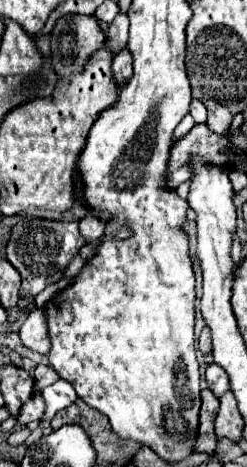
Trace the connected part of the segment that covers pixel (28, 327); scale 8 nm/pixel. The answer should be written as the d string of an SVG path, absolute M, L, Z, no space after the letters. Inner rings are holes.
M36 308L28 320L20 326L18 330L22 344L34 352L46 354L50 350L50 338L48 338L48 328L46 328L46 316L42 308Z

